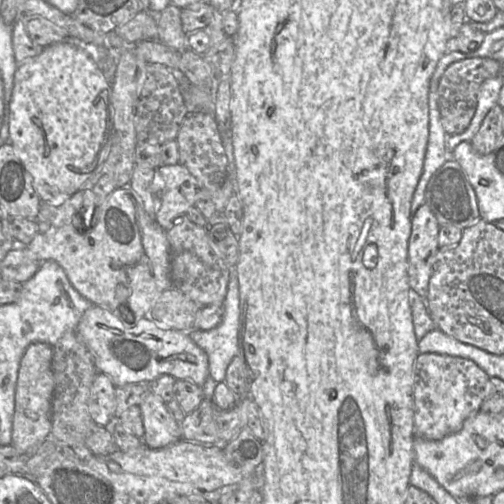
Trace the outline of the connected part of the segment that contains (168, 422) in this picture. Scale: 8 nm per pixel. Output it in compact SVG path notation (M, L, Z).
M148 392L139 407L144 426L142 441L148 448L163 448L181 439L180 423L154 393Z

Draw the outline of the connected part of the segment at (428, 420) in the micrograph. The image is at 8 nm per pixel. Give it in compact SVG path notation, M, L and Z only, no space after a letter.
M419 353L414 364L414 437L441 440L461 430L464 422L481 409L490 377L472 360L437 353Z

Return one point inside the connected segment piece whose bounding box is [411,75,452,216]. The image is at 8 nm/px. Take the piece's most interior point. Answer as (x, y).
(437, 154)

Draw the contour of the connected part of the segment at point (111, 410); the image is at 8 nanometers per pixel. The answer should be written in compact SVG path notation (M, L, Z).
M97 374L90 390L88 411L92 420L102 427L106 426L115 416L115 389L108 375Z

